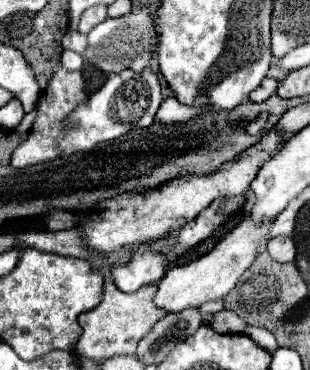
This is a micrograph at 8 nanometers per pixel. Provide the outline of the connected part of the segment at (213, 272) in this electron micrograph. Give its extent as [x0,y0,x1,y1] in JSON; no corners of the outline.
[154,214,274,312]

